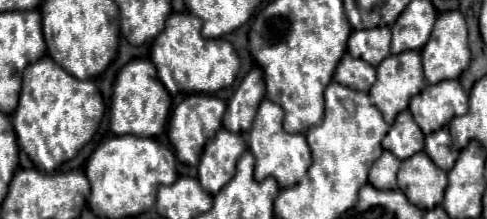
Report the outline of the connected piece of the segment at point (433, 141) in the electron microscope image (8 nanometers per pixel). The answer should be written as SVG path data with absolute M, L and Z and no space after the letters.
M441 128L425 138L425 152L429 158L445 172L449 172L457 160L457 150L451 144L451 136L447 128Z

